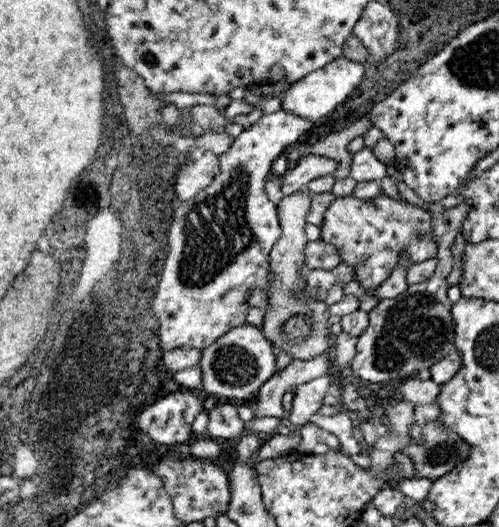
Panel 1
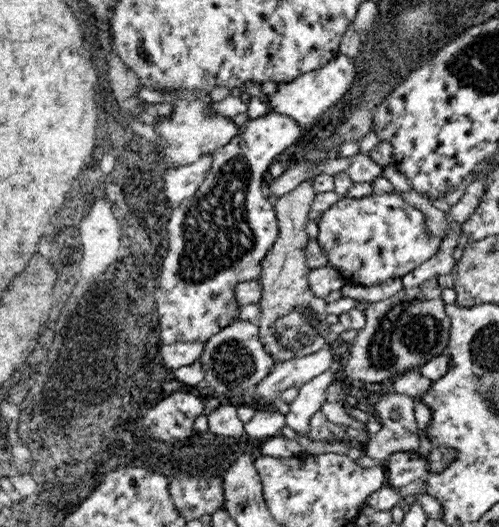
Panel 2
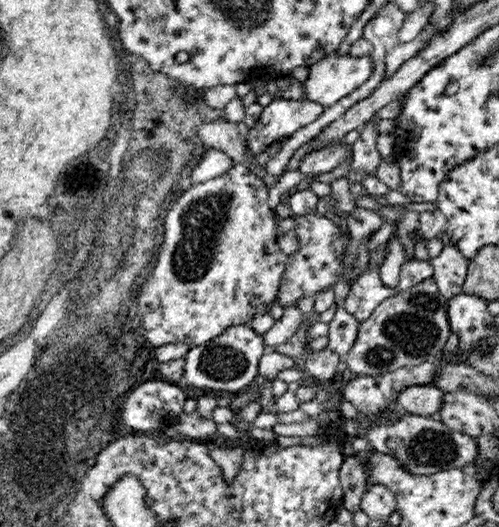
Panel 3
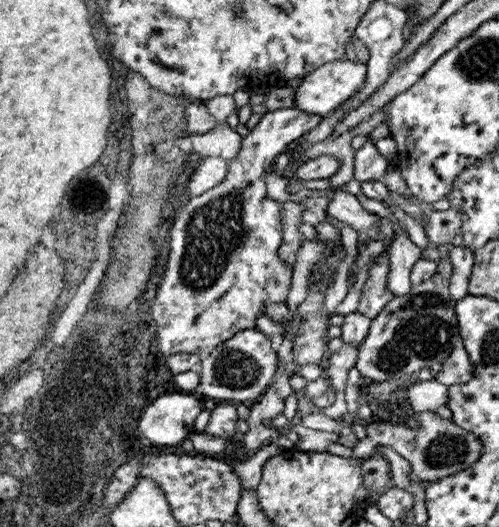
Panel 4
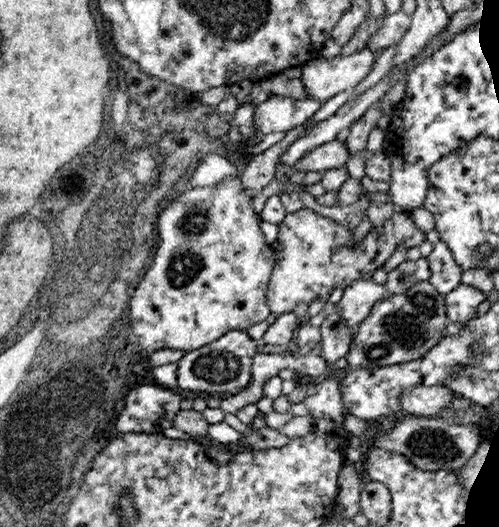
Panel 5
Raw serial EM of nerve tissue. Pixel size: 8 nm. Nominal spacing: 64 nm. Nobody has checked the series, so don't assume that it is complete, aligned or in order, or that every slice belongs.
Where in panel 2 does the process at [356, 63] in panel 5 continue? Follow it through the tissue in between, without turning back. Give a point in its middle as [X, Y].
[305, 99]

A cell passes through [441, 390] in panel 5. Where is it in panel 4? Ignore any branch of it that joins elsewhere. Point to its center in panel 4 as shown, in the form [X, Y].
[427, 396]

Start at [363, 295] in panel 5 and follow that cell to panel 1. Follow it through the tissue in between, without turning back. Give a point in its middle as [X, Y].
[374, 235]

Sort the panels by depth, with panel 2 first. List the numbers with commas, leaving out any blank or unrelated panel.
2, 1, 4, 3, 5

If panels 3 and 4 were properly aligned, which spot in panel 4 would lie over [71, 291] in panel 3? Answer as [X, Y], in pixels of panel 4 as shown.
[83, 308]

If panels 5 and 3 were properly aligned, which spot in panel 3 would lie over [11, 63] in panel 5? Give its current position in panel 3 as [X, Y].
[24, 57]

